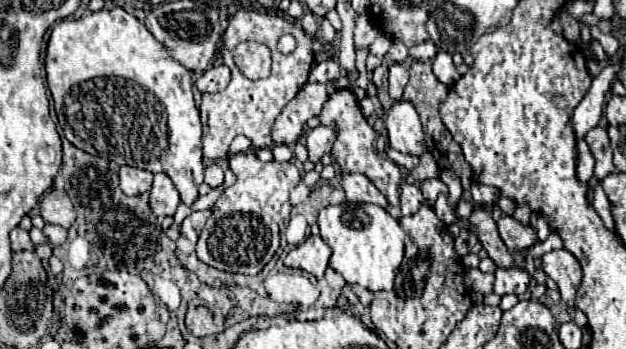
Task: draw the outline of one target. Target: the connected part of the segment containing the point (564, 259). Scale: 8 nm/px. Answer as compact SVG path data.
M568 249L550 251L542 257L542 269L548 277L552 277L560 289L562 299L568 303L568 307L576 307L576 291L582 279L582 269L578 259Z

